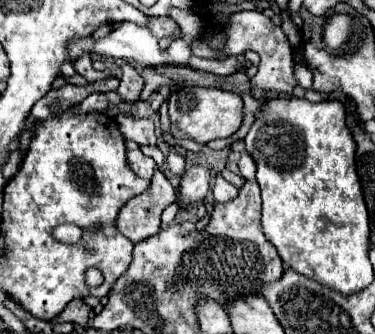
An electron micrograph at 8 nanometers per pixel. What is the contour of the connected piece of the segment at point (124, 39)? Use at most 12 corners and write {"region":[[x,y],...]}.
{"region":[[124,22],[108,36],[70,40],[72,62],[82,54],[130,58],[142,66],[188,64],[182,38],[160,52],[147,27]]}

